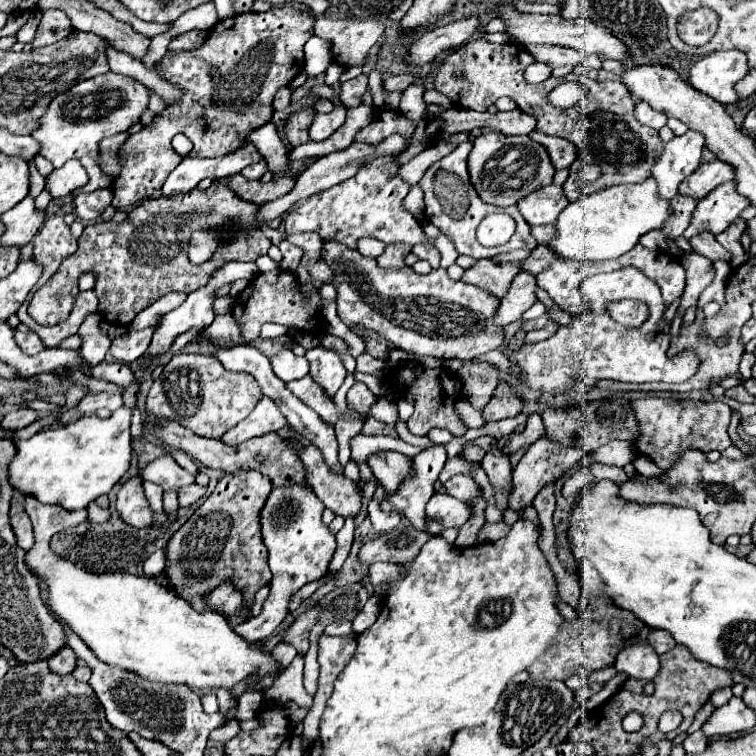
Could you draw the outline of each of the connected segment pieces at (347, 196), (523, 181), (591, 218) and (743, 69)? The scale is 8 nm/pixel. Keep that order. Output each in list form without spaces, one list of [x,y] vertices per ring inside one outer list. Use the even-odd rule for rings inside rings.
[[[393,155],[379,157],[359,169],[359,173],[327,191],[321,191],[317,195],[311,195],[303,205],[293,209],[285,219],[287,233],[297,231],[315,231],[321,235],[323,241],[337,241],[351,249],[355,249],[355,241],[363,237],[375,237],[385,243],[433,243],[441,253],[441,267],[449,267],[457,259],[457,251],[451,245],[449,237],[443,233],[429,241],[417,219],[413,219],[411,213],[407,213],[401,207],[403,197],[409,193],[409,185],[401,181],[397,175],[399,163],[395,163]]]
[[[483,133],[475,139],[473,151],[469,155],[469,175],[479,197],[497,207],[515,205],[525,195],[553,181],[555,167],[543,145],[531,141],[527,135],[503,135],[503,133]]]
[[[649,177],[643,183],[609,187],[605,191],[585,195],[575,203],[569,203],[557,219],[557,237],[549,241],[549,247],[565,259],[617,259],[619,255],[631,251],[641,235],[653,229],[661,229],[667,217],[671,217],[671,201],[659,199],[655,179]]]
[[[719,51],[691,67],[689,83],[719,103],[735,103],[735,83],[747,73],[747,55],[743,55],[743,51]]]

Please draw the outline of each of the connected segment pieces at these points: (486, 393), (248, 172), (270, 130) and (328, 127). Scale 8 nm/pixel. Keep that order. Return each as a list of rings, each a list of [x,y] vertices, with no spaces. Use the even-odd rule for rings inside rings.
[[[465,361],[457,369],[459,379],[467,387],[467,401],[475,409],[483,409],[483,405],[491,399],[497,381],[499,381],[499,369],[493,363],[485,361]]]
[[[255,163],[255,165],[249,165],[241,171],[241,175],[245,179],[261,179],[261,175],[267,171],[267,165],[265,163]]]
[[[269,121],[255,131],[249,131],[243,141],[253,143],[257,151],[267,159],[269,171],[283,171],[287,167],[287,145],[277,137],[277,127]]]
[[[337,105],[331,113],[317,113],[315,115],[315,121],[313,121],[313,125],[311,125],[311,129],[309,129],[309,135],[311,135],[311,139],[313,141],[325,141],[327,137],[331,137],[333,135],[333,131],[337,131],[341,125],[343,125],[343,121],[345,121],[345,113],[347,113],[347,109],[343,107],[343,105]]]

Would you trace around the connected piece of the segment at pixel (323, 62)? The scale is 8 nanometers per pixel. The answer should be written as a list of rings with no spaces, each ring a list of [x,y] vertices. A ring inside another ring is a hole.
[[[313,35],[307,43],[305,43],[305,73],[307,73],[307,81],[311,81],[313,77],[321,75],[329,63],[331,63],[331,43],[327,43],[327,39],[319,39],[317,35]]]

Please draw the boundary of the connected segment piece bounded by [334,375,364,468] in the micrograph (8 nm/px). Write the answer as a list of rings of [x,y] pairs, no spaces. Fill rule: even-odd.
[[[347,375],[347,377],[345,377],[345,383],[341,385],[341,389],[337,391],[334,397],[336,409],[340,417],[334,425],[334,428],[338,441],[339,462],[343,468],[350,461],[350,440],[361,432],[364,424],[363,419],[361,419],[357,413],[349,410],[346,403],[347,391],[351,389],[353,383],[355,383],[353,375]]]

